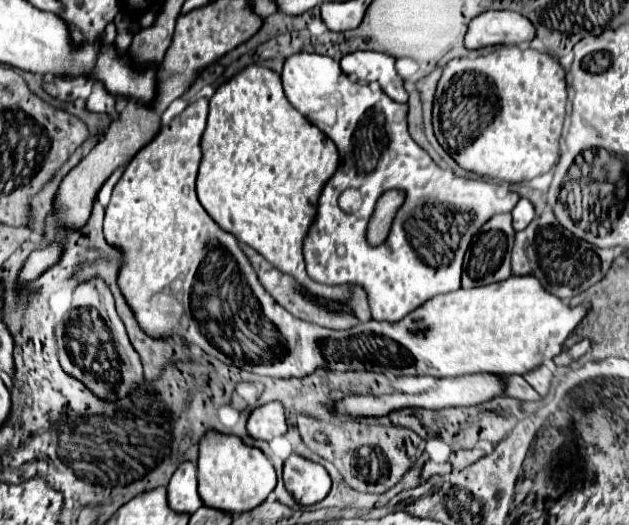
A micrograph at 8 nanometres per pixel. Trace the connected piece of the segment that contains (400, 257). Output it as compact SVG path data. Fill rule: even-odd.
M297 53L285 59L283 65L283 89L289 99L289 103L303 113L313 125L317 125L327 137L333 139L337 145L341 157L341 165L337 173L329 179L325 185L321 199L319 199L319 211L317 219L309 229L309 235L303 245L303 255L307 263L307 273L317 283L325 285L341 285L341 283L357 283L361 285L369 295L369 305L373 319L377 321L399 321L411 311L415 311L419 305L429 301L435 295L457 291L459 279L461 279L461 267L467 247L473 241L473 235L487 223L493 215L499 213L511 213L517 205L517 199L521 199L517 193L507 191L503 197L499 195L499 185L483 179L467 179L457 177L451 169L441 169L425 149L421 149L407 131L407 103L397 103L385 95L385 91L371 91L369 85L359 85L351 81L339 67L337 61L325 55L317 53ZM327 109L333 109L333 121L323 123L319 115L325 115ZM345 189L359 189L363 195L363 207L349 215L343 213L337 205L337 197ZM387 189L403 189L407 193L407 201L403 205L403 213L397 215L393 221L391 233L387 241L381 247L369 247L365 239L367 223L373 215L373 207Z

